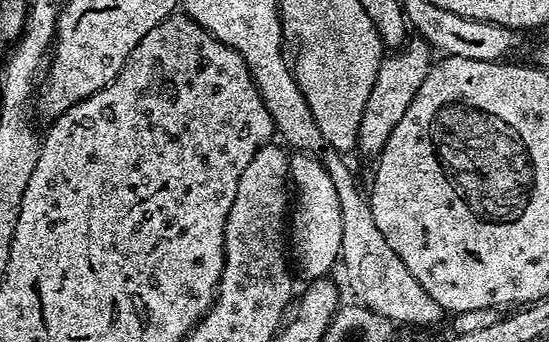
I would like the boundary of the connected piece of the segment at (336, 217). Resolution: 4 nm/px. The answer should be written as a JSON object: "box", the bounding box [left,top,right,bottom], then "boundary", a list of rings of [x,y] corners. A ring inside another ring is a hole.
{"box":[290,154,345,281],"boundary":[[[296,154],[290,160],[290,180],[294,185],[295,200],[290,216],[290,252],[298,272],[300,267],[301,274],[308,276],[309,281],[327,277],[345,247],[342,242],[342,216],[345,214],[345,209],[340,207],[342,198],[336,189],[334,176],[316,159],[312,154]]]}

